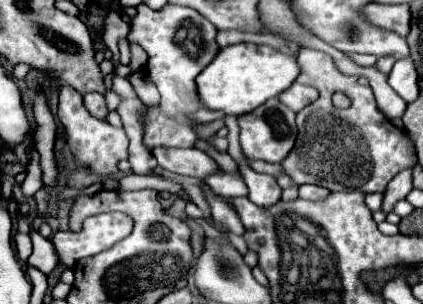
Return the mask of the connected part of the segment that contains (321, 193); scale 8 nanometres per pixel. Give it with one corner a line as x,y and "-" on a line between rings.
300,185
300,197
310,199
310,201
322,201
330,191
318,185

